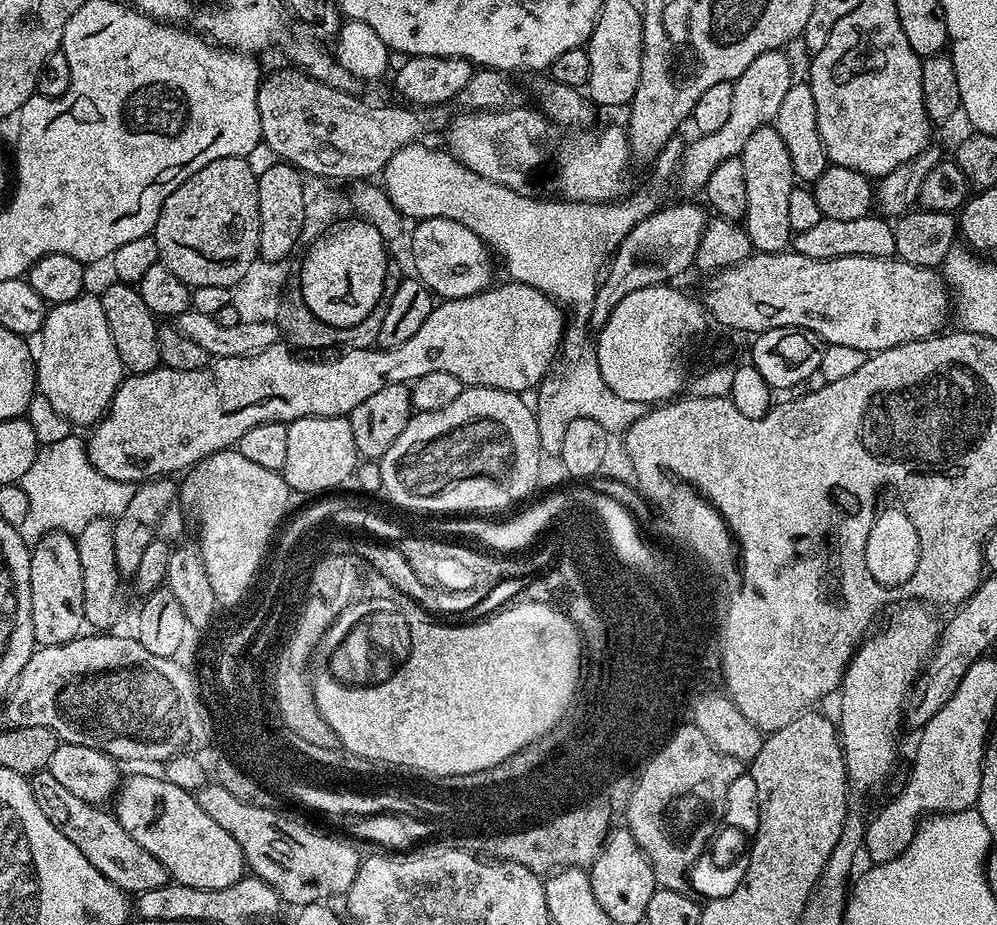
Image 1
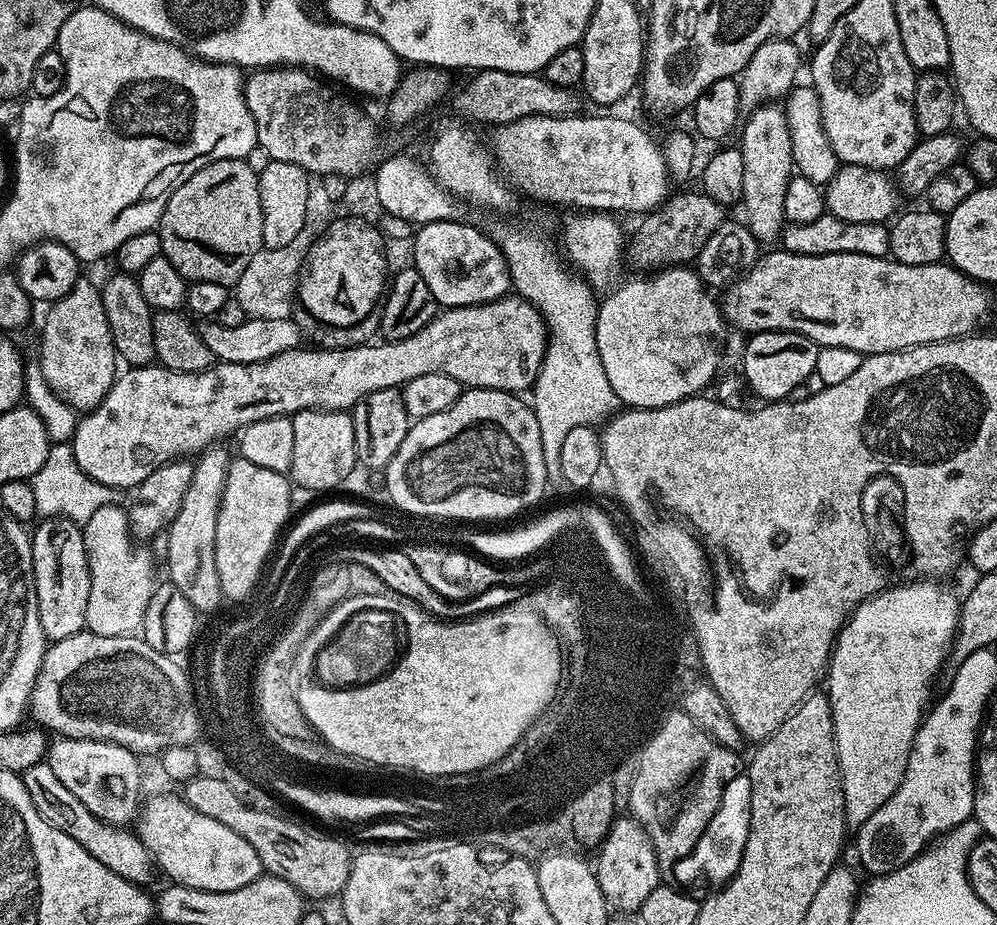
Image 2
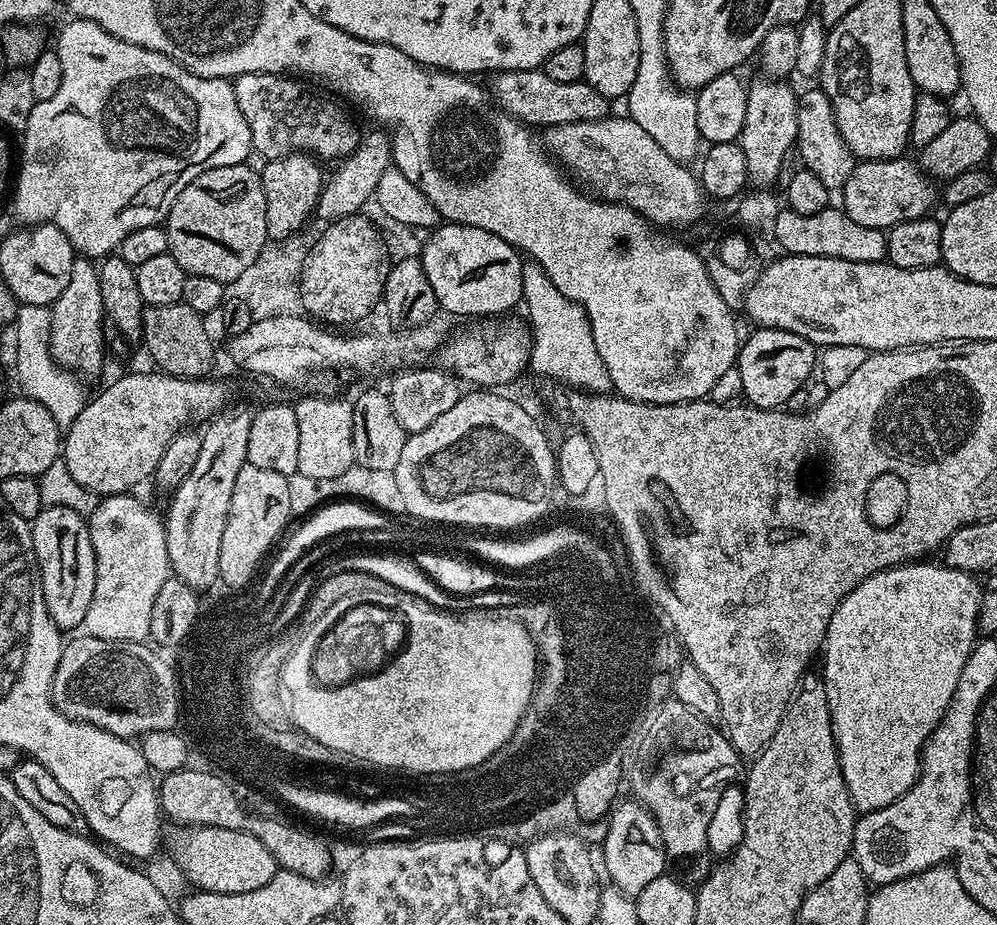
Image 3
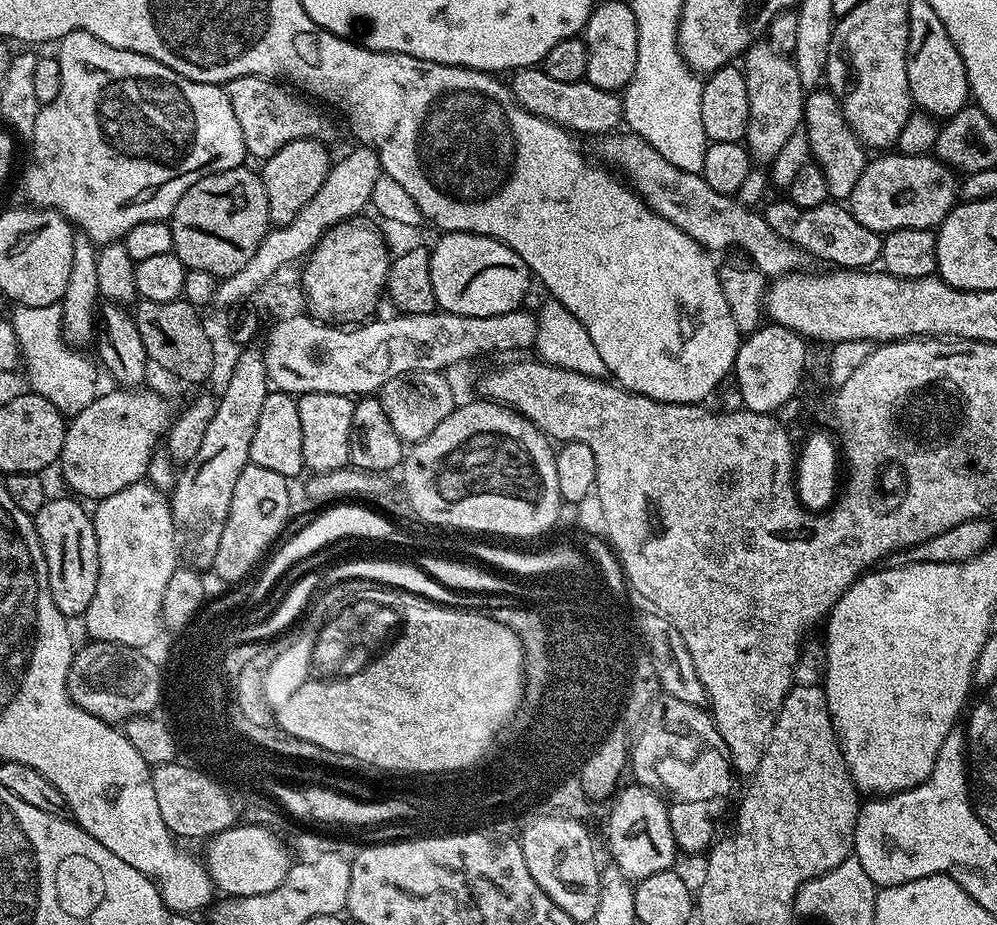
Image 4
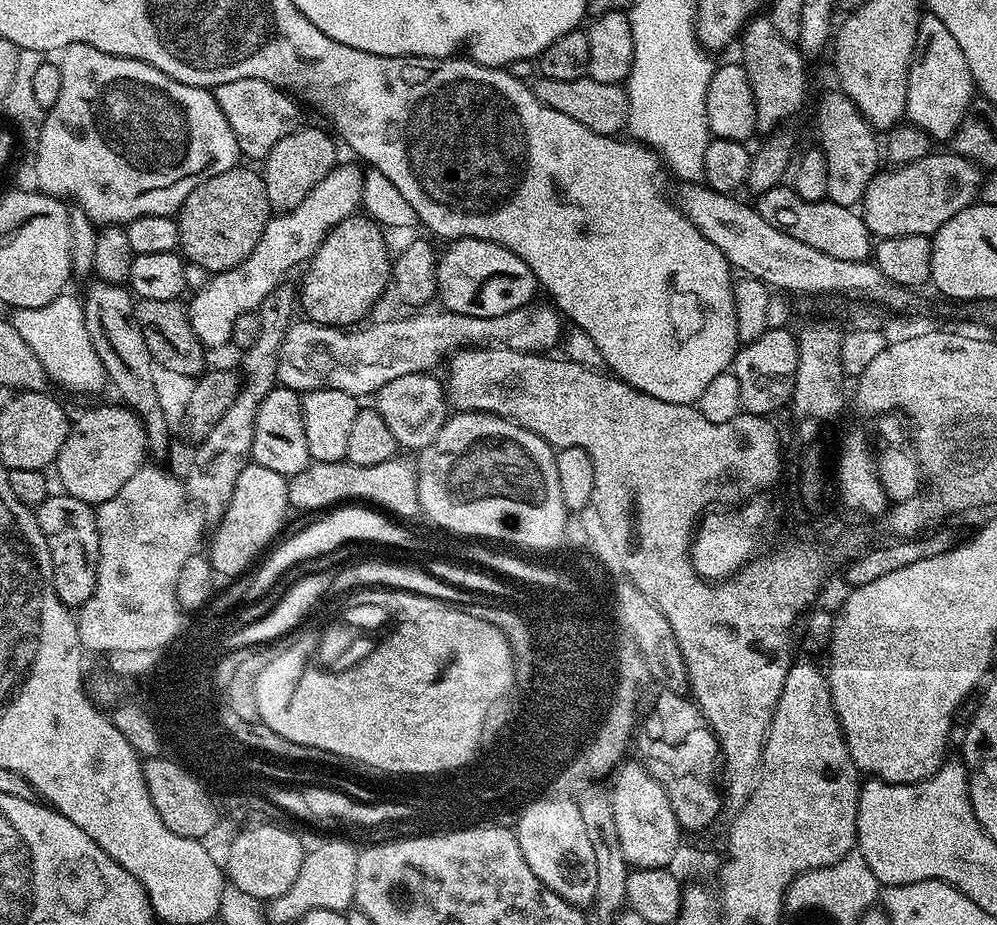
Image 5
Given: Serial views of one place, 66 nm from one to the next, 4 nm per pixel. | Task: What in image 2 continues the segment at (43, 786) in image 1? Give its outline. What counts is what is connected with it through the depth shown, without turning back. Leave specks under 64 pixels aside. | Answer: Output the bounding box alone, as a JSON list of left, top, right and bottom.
[22,762,158,886]

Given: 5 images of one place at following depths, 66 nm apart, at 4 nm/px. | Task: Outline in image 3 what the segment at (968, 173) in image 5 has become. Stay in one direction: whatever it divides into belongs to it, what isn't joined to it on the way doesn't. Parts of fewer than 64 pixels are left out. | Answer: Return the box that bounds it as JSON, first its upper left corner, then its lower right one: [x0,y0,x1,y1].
[842,158,938,230]

